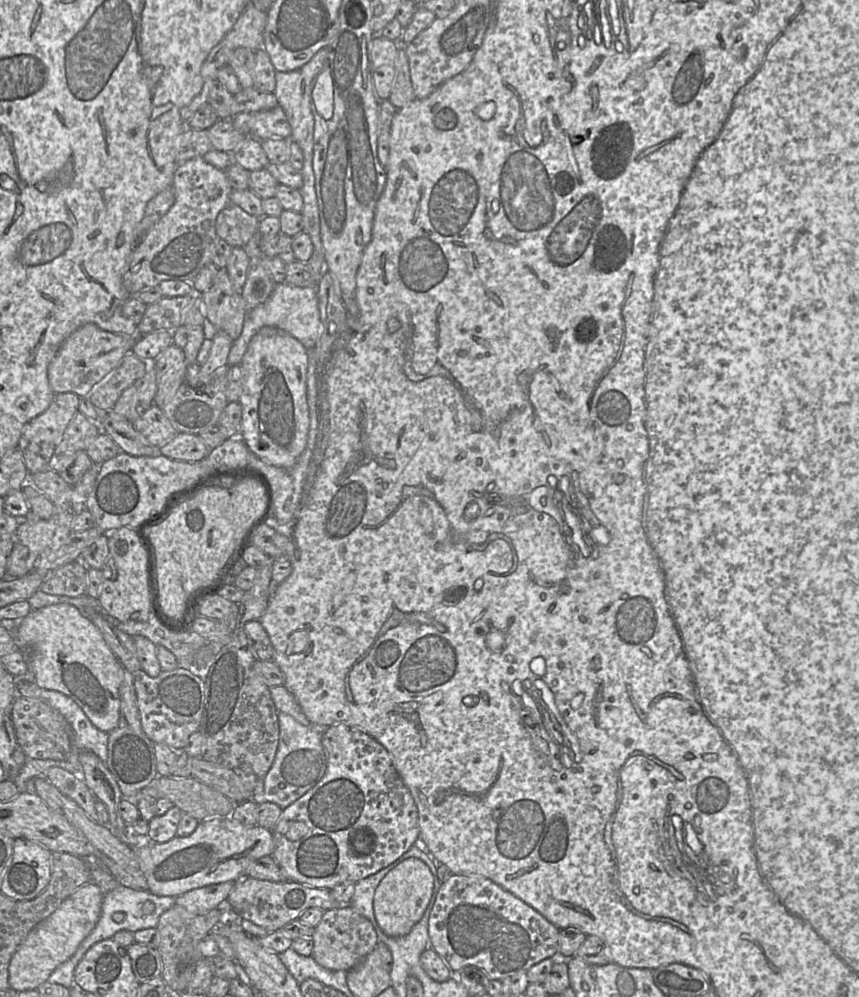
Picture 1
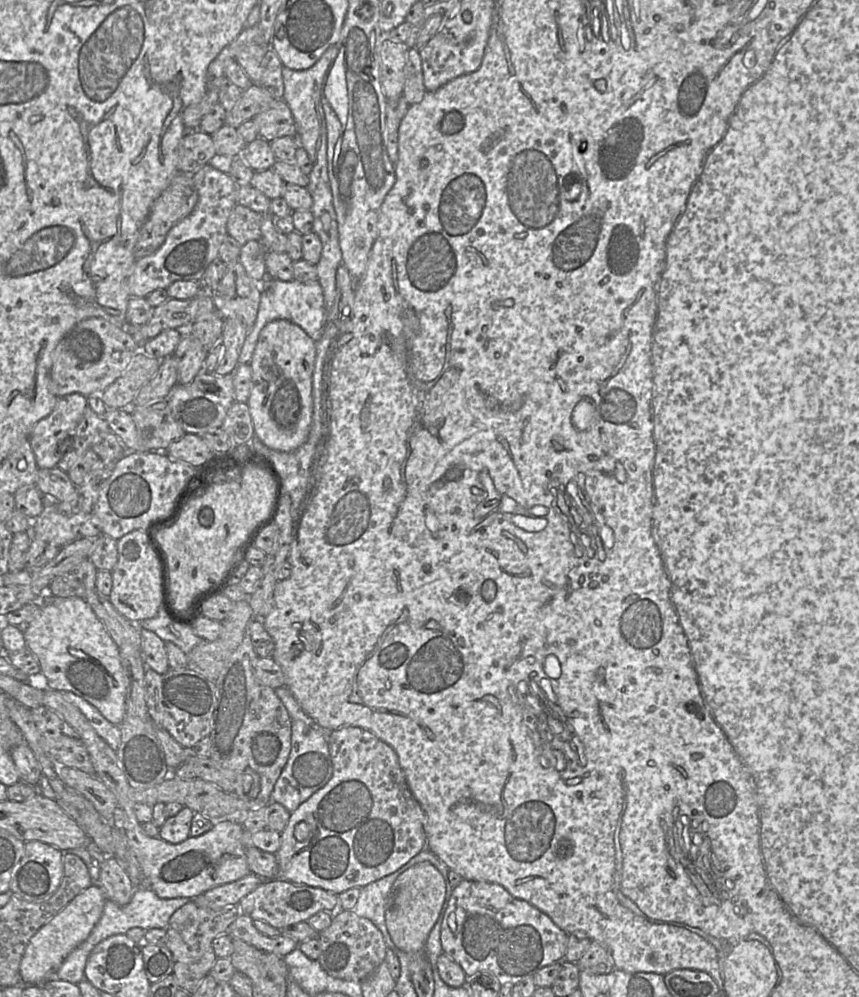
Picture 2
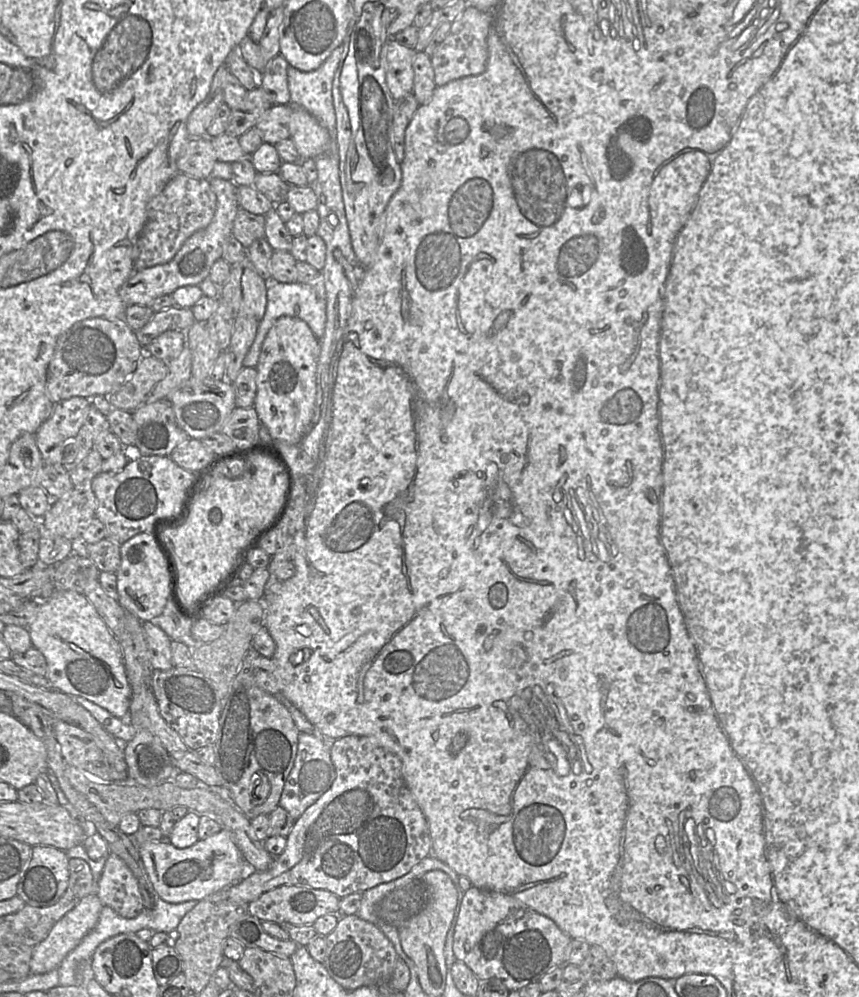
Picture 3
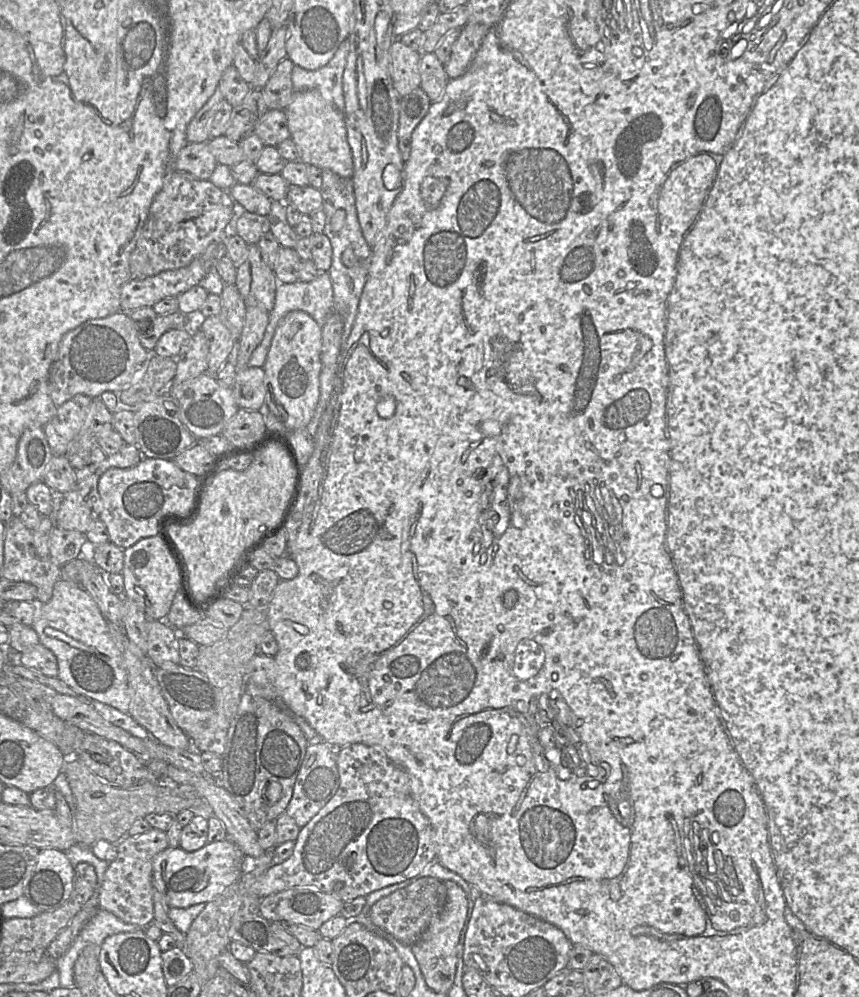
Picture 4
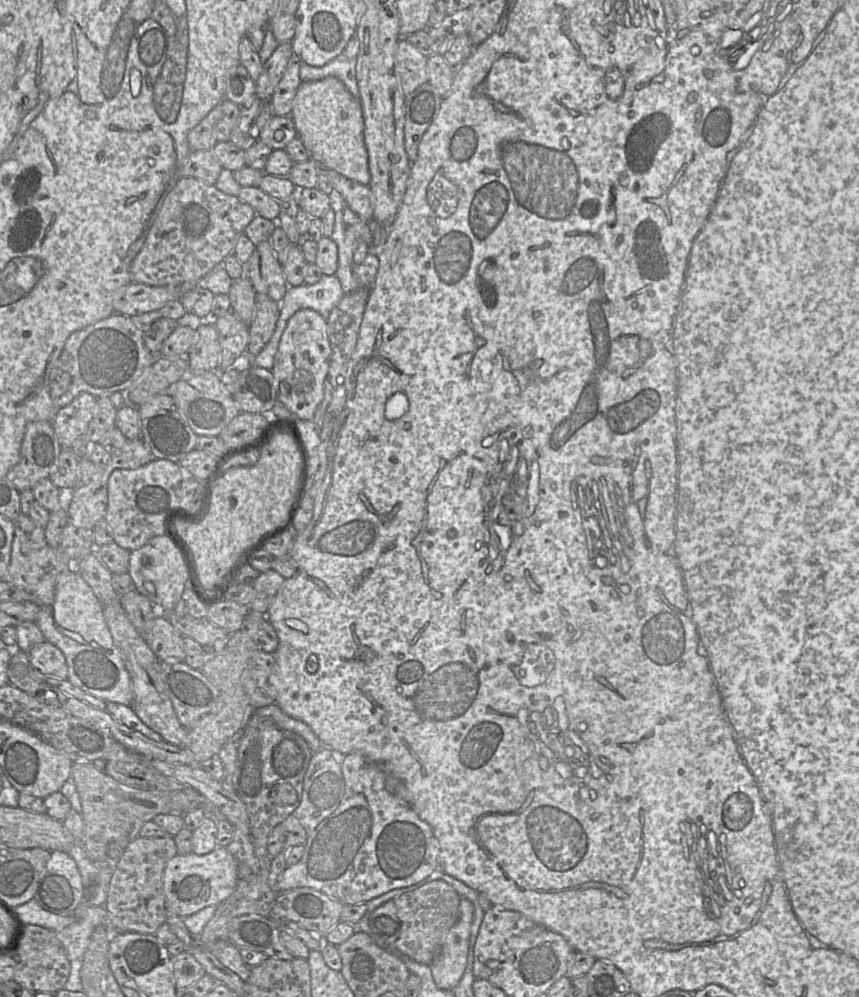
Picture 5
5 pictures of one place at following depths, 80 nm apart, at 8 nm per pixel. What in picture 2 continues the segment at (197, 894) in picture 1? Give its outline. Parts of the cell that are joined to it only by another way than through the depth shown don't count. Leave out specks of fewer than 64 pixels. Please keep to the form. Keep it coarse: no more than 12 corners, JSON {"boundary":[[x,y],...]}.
{"boundary":[[250,873],[189,899],[201,907],[239,903],[267,879]]}

